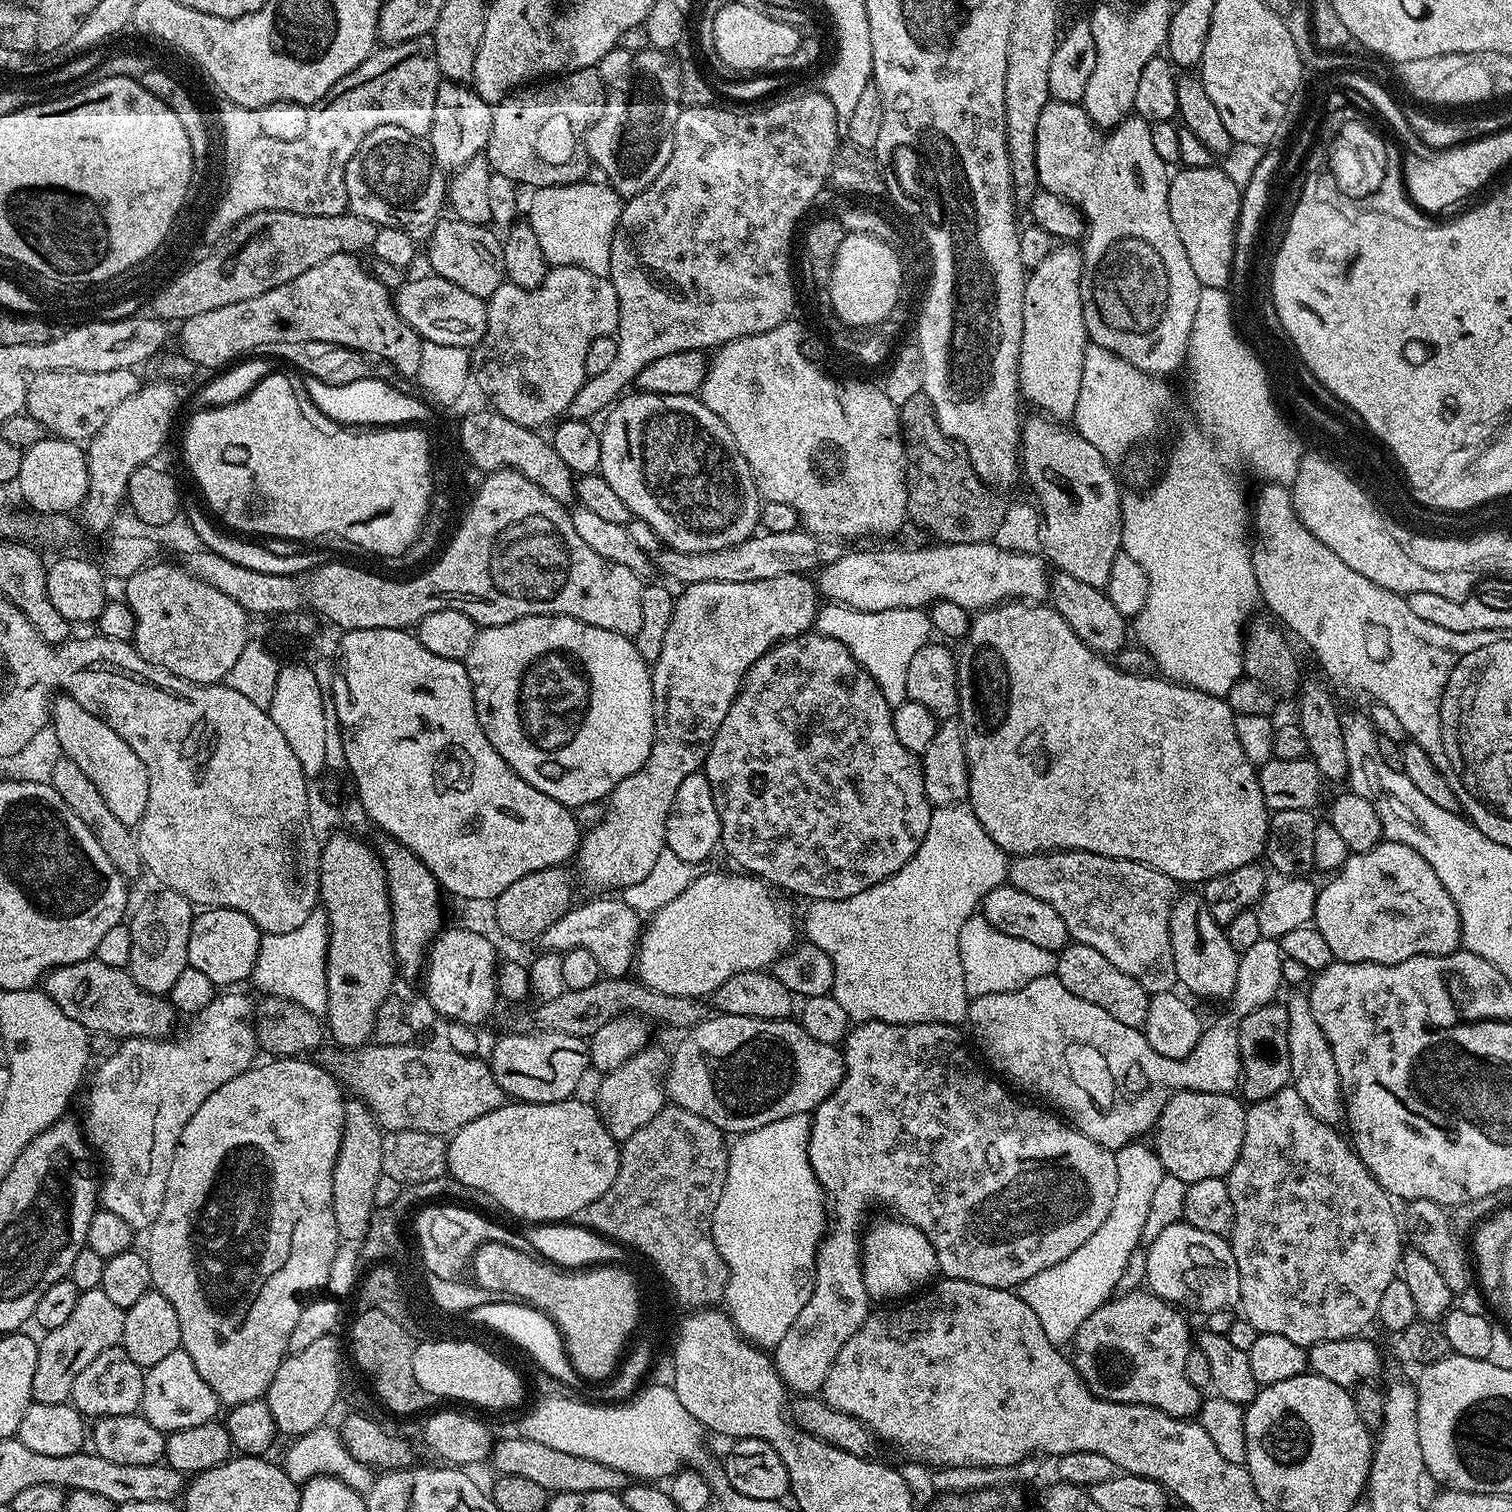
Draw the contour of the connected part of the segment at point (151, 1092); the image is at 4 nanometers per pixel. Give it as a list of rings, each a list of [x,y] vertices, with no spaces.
[[[228,990],[225,992],[228,992],[225,996],[224,993],[217,995],[216,999],[210,1002],[210,1006],[206,1006],[206,1010],[202,1010],[198,1015],[191,1017],[187,1021],[188,1029],[185,1030],[184,1036],[178,1037],[179,1035],[177,1035],[175,1038],[165,1038],[163,1040],[135,1036],[129,1040],[119,1041],[115,1054],[113,1056],[104,1056],[101,1059],[101,1064],[96,1068],[96,1073],[94,1073],[94,1068],[90,1079],[87,1081],[88,1101],[84,1104],[82,1128],[86,1133],[89,1145],[95,1151],[97,1148],[100,1151],[101,1158],[104,1159],[104,1172],[102,1168],[102,1183],[98,1188],[98,1200],[103,1211],[118,1214],[118,1218],[122,1218],[122,1222],[126,1222],[133,1230],[151,1228],[162,1210],[162,1202],[166,1198],[166,1178],[170,1178],[170,1162],[174,1158],[178,1138],[182,1138],[182,1130],[186,1130],[186,1122],[190,1122],[190,1118],[194,1118],[194,1114],[200,1109],[202,1102],[206,1102],[206,1098],[210,1098],[210,1094],[214,1094],[214,1090],[218,1090],[218,1086],[226,1086],[226,1082],[230,1082],[230,1078],[238,1078],[238,1074],[242,1074],[248,1068],[253,1067],[254,1061],[257,1059],[257,1057],[255,1058],[255,1056],[258,1056],[258,1045],[254,1027],[254,1000],[251,1000],[248,996],[243,996],[240,990]]]

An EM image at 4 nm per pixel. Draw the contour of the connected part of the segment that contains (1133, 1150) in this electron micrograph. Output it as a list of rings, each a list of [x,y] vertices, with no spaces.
[[[1133,1142],[1117,1149],[1114,1158],[1118,1192],[1106,1221],[1069,1258],[1034,1274],[1016,1290],[1017,1295],[1037,1315],[1046,1338],[1059,1348],[1071,1343],[1082,1322],[1117,1291],[1116,1286],[1123,1278],[1138,1244],[1142,1242],[1155,1188],[1166,1175],[1155,1149],[1149,1145],[1147,1147],[1144,1142]]]

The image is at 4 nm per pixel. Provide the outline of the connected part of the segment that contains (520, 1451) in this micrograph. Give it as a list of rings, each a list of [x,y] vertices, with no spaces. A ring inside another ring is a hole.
[[[519,1434],[508,1436],[505,1440],[497,1439],[492,1446],[490,1464],[497,1468],[499,1475],[517,1475],[542,1486],[549,1494],[569,1492],[586,1494],[586,1490],[606,1490],[617,1494],[624,1491],[630,1483],[625,1472],[614,1470],[614,1466],[602,1466],[592,1458],[578,1458],[578,1454],[565,1454],[563,1450],[554,1450],[542,1442],[534,1442]]]

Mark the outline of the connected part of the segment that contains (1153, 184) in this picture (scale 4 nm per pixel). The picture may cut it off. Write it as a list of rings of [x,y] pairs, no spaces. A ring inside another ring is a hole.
[[[1050,102],[1042,110],[1042,118],[1038,118],[1036,178],[1043,191],[1058,194],[1063,200],[1077,205],[1084,213],[1086,235],[1082,240],[1080,254],[1080,289],[1089,341],[1118,354],[1123,360],[1129,360],[1135,368],[1150,376],[1168,378],[1171,372],[1179,368],[1181,371],[1188,355],[1188,342],[1192,338],[1201,286],[1198,278],[1194,278],[1190,258],[1186,258],[1178,230],[1174,230],[1174,222],[1170,219],[1170,168],[1154,151],[1150,139],[1151,129],[1152,125],[1133,114],[1123,124],[1111,129],[1103,140],[1100,137],[1103,136],[1101,129],[1092,123],[1080,104]],[[1124,152],[1128,152],[1128,208],[1104,208],[1112,176],[1116,176],[1116,172],[1124,176],[1124,168],[1116,168],[1116,164],[1124,164],[1124,160],[1116,160],[1116,156],[1124,156]]]

